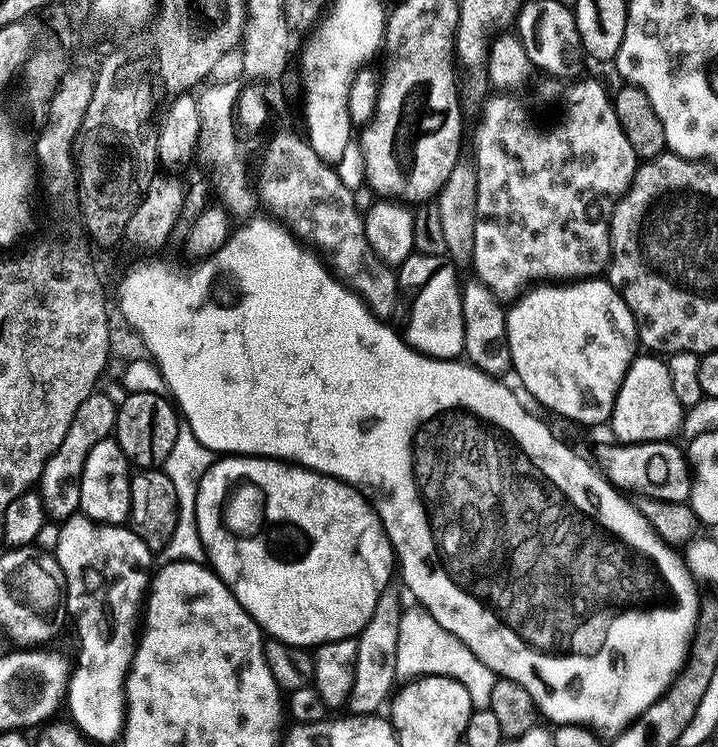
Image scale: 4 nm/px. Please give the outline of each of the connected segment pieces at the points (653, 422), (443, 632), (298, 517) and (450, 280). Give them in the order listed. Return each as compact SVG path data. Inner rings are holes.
M640 354L628 367L626 378L616 395L610 429L622 444L648 444L652 440L667 441L682 428L685 409L674 394L667 363L656 354Z
M419 606L405 607L402 618L398 622L398 642L396 643L396 675L400 678L419 678L422 676L449 676L462 686L466 686L466 694L470 694L473 709L490 708L490 694L494 690L494 682L498 679L495 672L486 666L446 626L442 626L425 608Z
M228 454L217 459L198 481L196 529L204 547L207 563L214 569L221 582L232 591L234 598L238 598L245 613L269 637L281 640L283 644L289 646L297 646L296 644L319 646L328 644L332 640L350 640L359 637L366 622L370 622L370 614L374 614L374 606L382 590L389 587L391 580L388 579L391 578L392 572L394 576L394 545L390 542L384 525L380 523L380 516L376 513L375 507L361 489L347 484L344 480L335 480L332 476L323 476L310 468L293 466L291 463L275 458Z
M444 262L440 269L420 288L412 300L408 329L402 335L411 348L435 360L456 360L464 351L464 319L462 318L461 281L456 281L457 265Z

